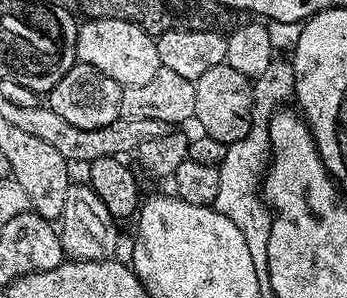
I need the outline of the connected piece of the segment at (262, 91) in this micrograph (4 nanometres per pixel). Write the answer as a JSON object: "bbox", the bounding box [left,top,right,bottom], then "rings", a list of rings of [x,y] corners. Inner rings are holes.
{"bbox":[215,60,296,275],"rings":[[[274,60],[266,67],[266,72],[258,76],[252,83],[252,127],[242,140],[228,146],[226,156],[220,165],[218,180],[218,196],[215,210],[222,212],[238,228],[242,228],[242,236],[246,236],[246,245],[250,248],[250,256],[254,256],[254,268],[261,275],[268,273],[268,241],[273,215],[262,201],[262,179],[270,165],[270,147],[268,145],[268,121],[273,114],[285,105],[284,102],[296,93],[296,81],[291,61]]]}

